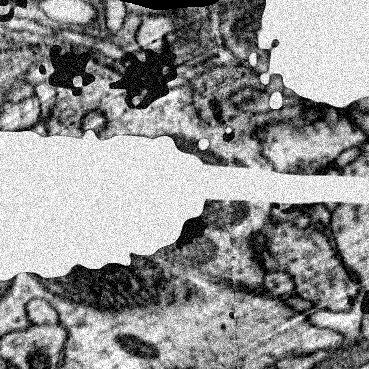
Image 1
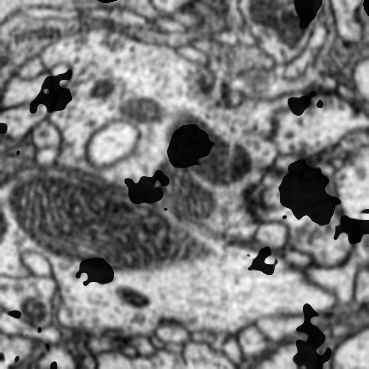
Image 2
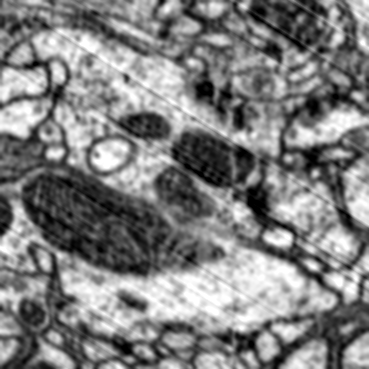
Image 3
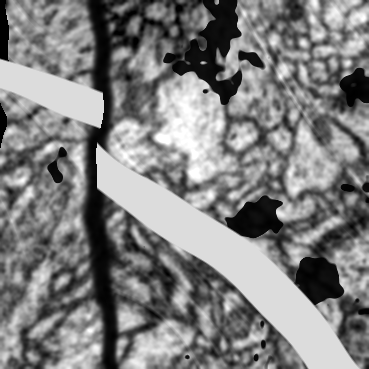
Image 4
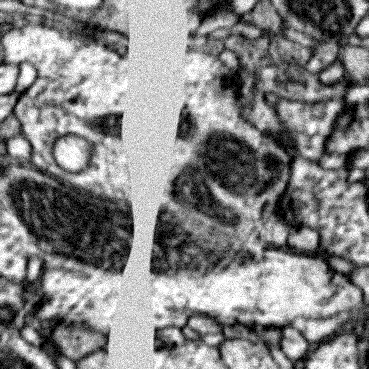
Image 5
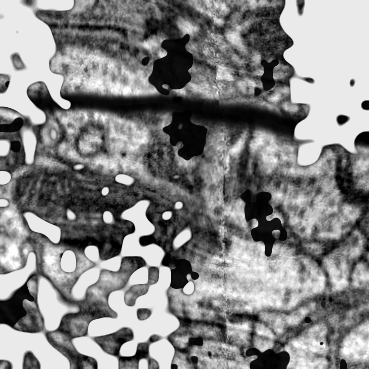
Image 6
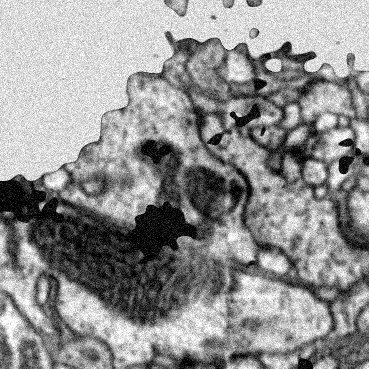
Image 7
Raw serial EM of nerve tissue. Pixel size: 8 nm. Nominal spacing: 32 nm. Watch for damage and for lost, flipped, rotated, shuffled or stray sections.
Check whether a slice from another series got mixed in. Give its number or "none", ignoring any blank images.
4

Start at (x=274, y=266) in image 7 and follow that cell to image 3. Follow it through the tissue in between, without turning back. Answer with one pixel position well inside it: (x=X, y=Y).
(x=276, y=237)

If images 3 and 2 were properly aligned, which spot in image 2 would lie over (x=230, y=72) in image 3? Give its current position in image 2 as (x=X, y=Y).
(x=232, y=71)

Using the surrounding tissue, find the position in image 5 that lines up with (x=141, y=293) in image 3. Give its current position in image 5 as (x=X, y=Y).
(x=162, y=286)

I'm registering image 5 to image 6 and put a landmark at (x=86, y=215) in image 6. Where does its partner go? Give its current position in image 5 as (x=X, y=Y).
(x=93, y=236)

